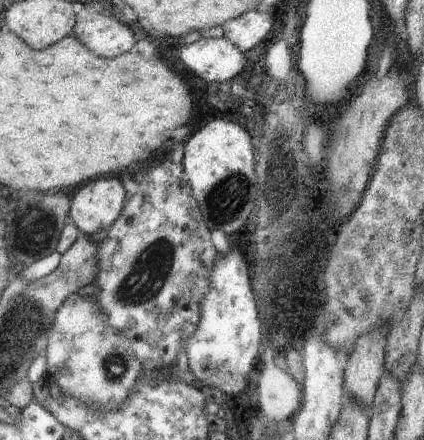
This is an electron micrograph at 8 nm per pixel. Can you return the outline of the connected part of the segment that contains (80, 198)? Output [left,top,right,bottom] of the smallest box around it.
[69,176,126,236]

